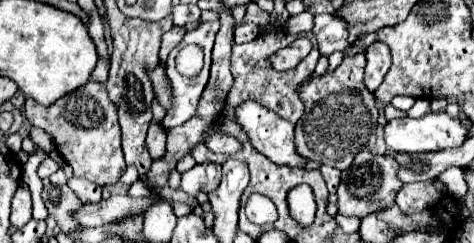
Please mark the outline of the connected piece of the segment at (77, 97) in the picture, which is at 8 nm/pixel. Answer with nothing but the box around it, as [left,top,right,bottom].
[26,80,126,186]

